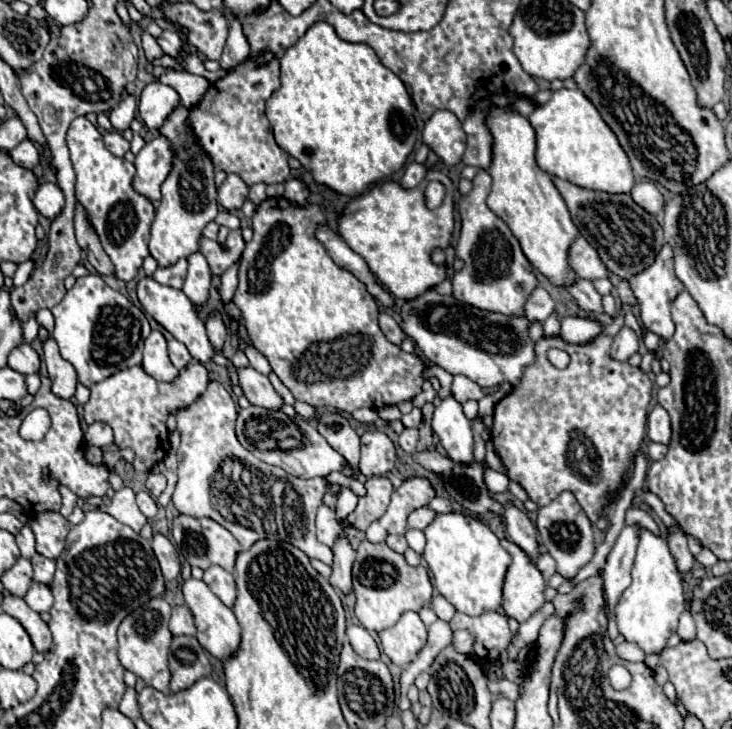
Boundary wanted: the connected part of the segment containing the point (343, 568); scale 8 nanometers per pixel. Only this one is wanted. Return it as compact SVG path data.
M343 536L331 550L333 550L335 558L333 558L333 574L329 580L335 588L339 588L341 592L347 594L351 590L351 566L355 560L355 552Z

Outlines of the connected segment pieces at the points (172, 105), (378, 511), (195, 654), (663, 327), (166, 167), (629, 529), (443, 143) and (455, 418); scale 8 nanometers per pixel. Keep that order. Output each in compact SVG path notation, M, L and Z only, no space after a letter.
M161 82L147 84L139 96L139 118L149 130L157 130L179 104L179 94L173 88Z
M371 476L365 480L365 496L359 498L359 504L355 508L355 512L351 512L351 516L341 520L343 528L357 528L361 532L367 530L367 526L375 520L379 520L379 516L383 516L383 512L389 506L389 498L393 494L393 484L389 478L385 476Z
M175 636L169 650L169 692L181 692L193 686L201 676L211 674L207 652L201 648L195 636Z
M663 246L659 256L655 258L655 262L645 268L641 274L635 274L629 278L631 290L639 302L639 310L641 310L641 322L647 330L655 332L657 336L669 340L675 332L673 320L671 320L671 304L675 300L675 296L683 290L683 282L675 276L673 270L673 256L671 256L671 246Z
M157 136L155 140L147 142L141 152L135 156L135 178L133 188L141 196L147 196L147 200L157 202L161 198L161 182L167 178L171 170L173 152L169 150L169 144L163 136Z
M625 526L613 550L607 556L603 580L605 580L605 596L611 618L615 618L615 604L619 604L619 596L623 596L623 590L631 584L629 572L637 550L637 530L639 530L637 526Z
M437 110L423 128L423 144L427 144L443 164L455 166L465 152L465 134L457 116L447 110Z
M453 394L441 400L441 404L433 412L433 432L439 436L447 456L455 462L471 462L473 460L473 428L471 420L465 418L461 404Z

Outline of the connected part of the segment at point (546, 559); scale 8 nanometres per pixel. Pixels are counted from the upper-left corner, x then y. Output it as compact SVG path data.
M541 554L541 556L537 558L537 568L539 568L539 572L543 574L543 578L549 580L549 578L555 574L555 560L553 560L549 554Z

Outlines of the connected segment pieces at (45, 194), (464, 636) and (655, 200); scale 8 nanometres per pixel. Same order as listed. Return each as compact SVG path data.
M43 182L33 198L33 204L41 216L45 216L47 220L55 220L55 216L59 216L59 212L63 210L63 192L59 192L57 184Z
M457 630L453 638L455 638L453 644L455 644L455 648L457 648L459 652L471 654L471 648L473 648L473 644L475 644L475 636L471 636L471 632L467 632L467 630Z
M643 180L643 182L635 184L635 188L631 190L631 196L639 206L643 206L651 214L659 214L663 210L663 204L665 204L663 196L661 196L659 188L655 186L655 182L651 182L651 180Z

